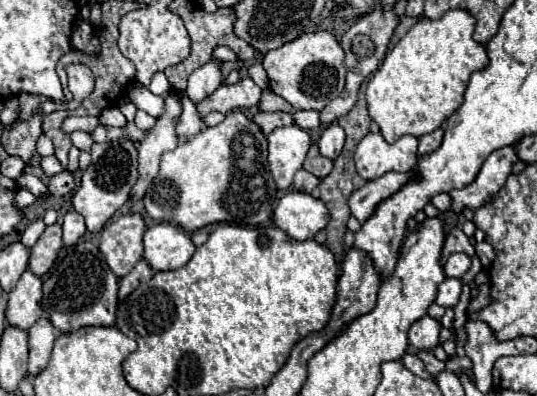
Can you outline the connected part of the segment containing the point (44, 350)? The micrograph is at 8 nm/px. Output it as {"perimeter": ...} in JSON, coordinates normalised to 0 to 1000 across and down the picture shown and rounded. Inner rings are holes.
{"perimeter":[[[74,801],[56,826],[52,851],[56,851],[56,907],[52,907],[52,952],[56,952],[78,937],[78,927],[86,927],[104,861],[104,831],[89,801]]]}

